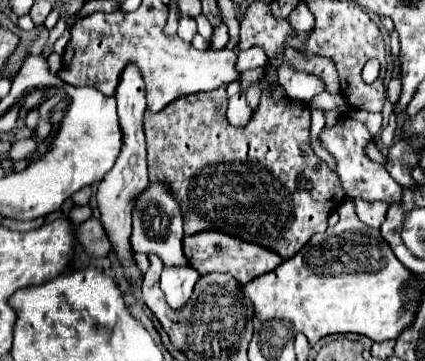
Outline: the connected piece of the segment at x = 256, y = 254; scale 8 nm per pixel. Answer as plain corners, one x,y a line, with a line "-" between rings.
203,231
199,235
183,237
183,251
191,267
195,267
201,275
219,271
219,273
229,273
233,275
241,285
247,285
255,277
269,273
275,269
275,265
281,263
279,255
273,251
265,251
265,247
255,247
253,243
243,243
241,239
235,239
231,235
223,235
219,231

